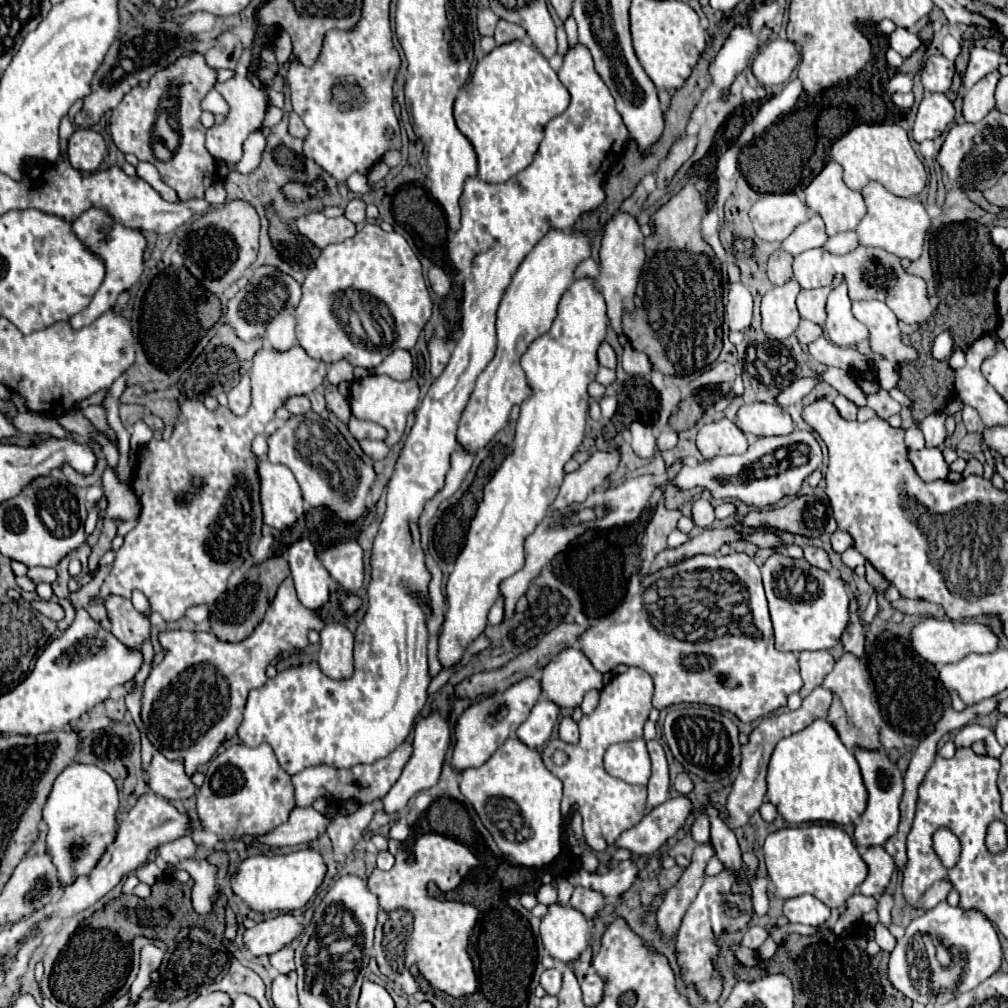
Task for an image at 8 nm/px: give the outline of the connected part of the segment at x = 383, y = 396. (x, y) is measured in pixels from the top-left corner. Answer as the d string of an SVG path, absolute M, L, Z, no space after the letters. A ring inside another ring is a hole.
M368 375L364 379L352 381L350 399L348 401L350 401L352 413L356 413L356 417L364 417L368 421L376 421L376 423L384 425L384 429L388 429L386 443L394 445L404 435L408 413L412 413L418 407L420 389L418 389L418 385L416 385L414 379L396 381L396 379L388 377L388 375Z

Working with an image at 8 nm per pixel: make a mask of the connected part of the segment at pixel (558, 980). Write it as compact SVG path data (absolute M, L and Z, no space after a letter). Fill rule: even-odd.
M556 967L546 969L546 971L542 973L540 985L544 987L546 995L558 995L560 985L562 985L562 973L560 973L560 969L556 969Z

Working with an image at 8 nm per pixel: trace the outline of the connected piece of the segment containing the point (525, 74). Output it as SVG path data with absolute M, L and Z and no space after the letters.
M512 41L484 55L454 101L456 125L470 139L478 155L478 179L504 183L526 169L540 145L544 125L564 113L568 103L568 89L532 45Z

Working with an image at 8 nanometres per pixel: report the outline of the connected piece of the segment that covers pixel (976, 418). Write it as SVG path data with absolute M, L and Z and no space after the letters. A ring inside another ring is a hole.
M966 407L962 411L962 419L964 419L964 425L966 425L968 431L978 433L980 429L984 429L984 423L982 423L982 419L980 419L980 415L978 415L978 411L974 407Z

